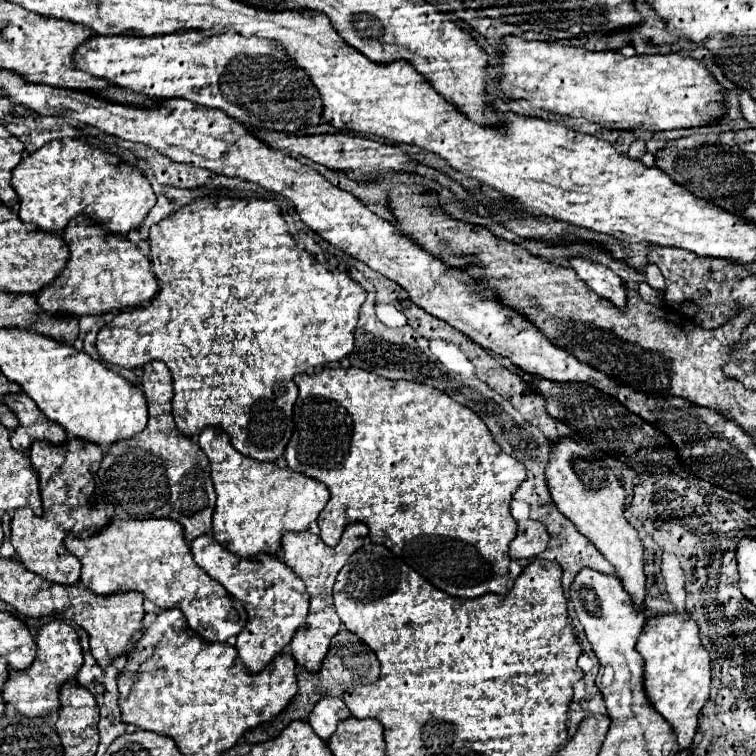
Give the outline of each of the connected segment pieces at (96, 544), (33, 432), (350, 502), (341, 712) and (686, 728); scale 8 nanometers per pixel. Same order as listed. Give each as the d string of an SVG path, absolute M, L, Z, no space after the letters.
M114 519L104 527L100 533L94 533L92 537L78 539L74 535L66 537L66 549L76 555L82 561L82 577L80 581L98 595L110 595L110 593L122 593L122 591L140 591L146 599L154 601L162 609L174 609L178 607L188 623L190 629L196 631L202 639L210 643L224 643L232 637L236 637L244 627L244 612L234 609L234 599L226 593L226 589L208 577L204 569L200 569L190 553L190 547L184 539L182 525L172 519Z
M26 393L8 395L4 399L4 403L18 417L18 427L14 429L14 433L10 437L12 447L16 451L30 453L30 445L36 439L46 439L50 443L60 445L68 437L66 431L62 429L62 425L56 425L54 421L48 421L48 417L44 417L44 413L40 413L36 403Z
M328 367L316 373L300 373L294 377L294 383L298 385L300 395L294 405L294 433L286 445L284 457L292 471L300 471L324 483L330 489L330 501L326 503L326 507L320 511L320 517L318 517L320 537L328 547L334 547L340 541L340 535L348 523L362 521L368 525L370 539L374 543L380 543L392 549L410 567L414 567L426 581L434 583L438 589L442 589L448 595L474 599L486 593L496 593L496 595L508 593L508 581L492 581L492 579L508 579L508 577L498 577L498 575L508 573L508 563L510 563L508 545L512 537L516 537L516 521L510 515L510 501L512 501L512 491L526 479L526 469L520 461L512 459L500 449L500 445L494 441L484 421L472 409L456 403L444 391L438 391L434 387L428 387L416 381L390 381L384 377L376 377L374 373L358 369L358 367L348 367L348 369Z
M324 697L312 709L308 723L318 733L318 737L326 741L336 731L336 725L340 721L348 719L350 715L352 715L350 709L344 705L344 701L340 697Z
M686 611L650 617L636 649L644 659L644 685L650 703L674 727L680 749L688 749L698 729L698 713L710 695L710 655L700 643L696 621Z

